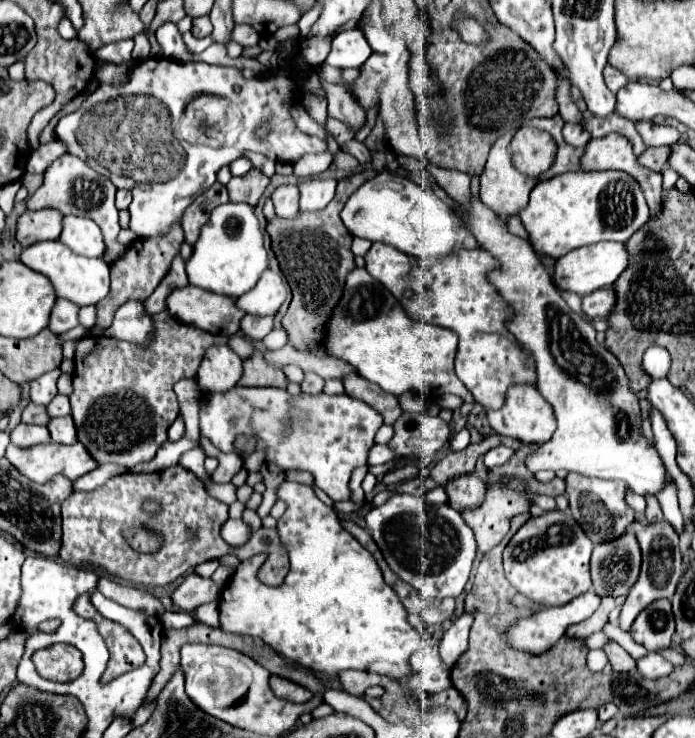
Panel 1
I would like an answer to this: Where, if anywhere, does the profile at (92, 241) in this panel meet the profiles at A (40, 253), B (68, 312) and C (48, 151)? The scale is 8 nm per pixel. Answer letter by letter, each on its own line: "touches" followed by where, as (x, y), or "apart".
A: touches (76, 252)
B: apart
C: apart

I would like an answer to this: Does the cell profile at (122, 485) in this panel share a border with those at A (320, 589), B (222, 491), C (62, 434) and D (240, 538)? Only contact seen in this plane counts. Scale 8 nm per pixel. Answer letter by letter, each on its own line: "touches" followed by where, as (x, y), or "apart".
A: touches (288, 564)
B: touches (214, 496)
C: apart
D: touches (227, 542)

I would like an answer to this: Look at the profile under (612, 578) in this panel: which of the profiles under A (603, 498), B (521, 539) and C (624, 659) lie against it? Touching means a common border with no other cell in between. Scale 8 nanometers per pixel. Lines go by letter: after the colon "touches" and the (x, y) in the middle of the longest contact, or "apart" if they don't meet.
A: touches (614, 540)
B: touches (589, 569)
C: apart

